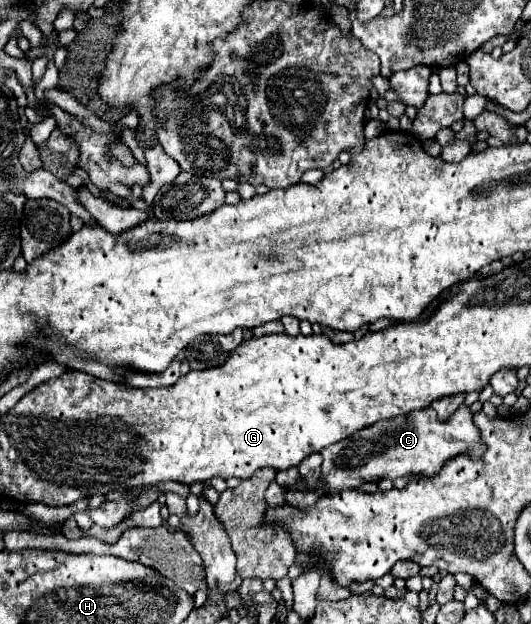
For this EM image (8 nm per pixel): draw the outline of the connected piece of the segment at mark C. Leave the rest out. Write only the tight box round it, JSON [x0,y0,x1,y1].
[322,405,486,493]

